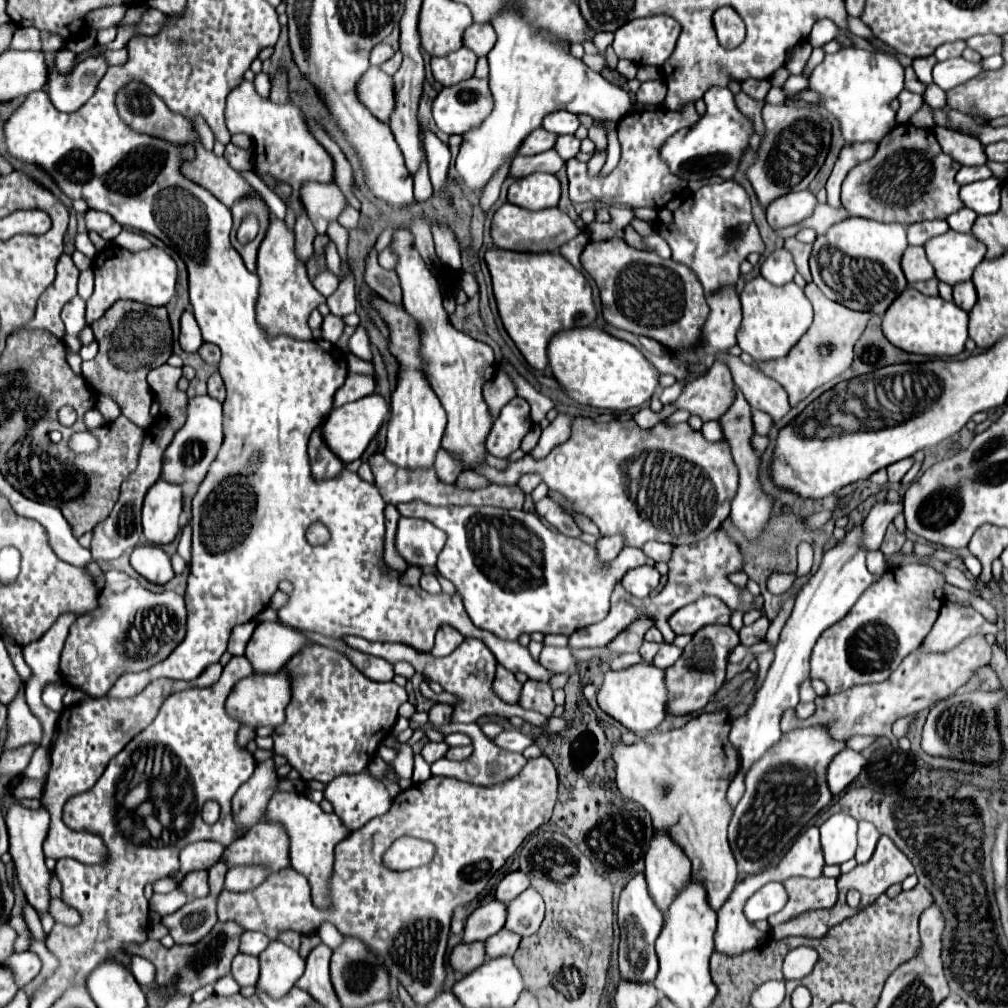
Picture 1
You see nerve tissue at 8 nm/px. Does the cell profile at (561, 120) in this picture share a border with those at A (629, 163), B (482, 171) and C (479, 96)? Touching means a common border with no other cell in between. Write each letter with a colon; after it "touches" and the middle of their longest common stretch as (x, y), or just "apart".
A: apart
B: touches (557, 111)
C: apart

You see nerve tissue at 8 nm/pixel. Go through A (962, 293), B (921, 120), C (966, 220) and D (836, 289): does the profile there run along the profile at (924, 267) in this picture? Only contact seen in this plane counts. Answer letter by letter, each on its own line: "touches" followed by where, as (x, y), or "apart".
A: apart
B: apart
C: apart
D: touches (901, 267)

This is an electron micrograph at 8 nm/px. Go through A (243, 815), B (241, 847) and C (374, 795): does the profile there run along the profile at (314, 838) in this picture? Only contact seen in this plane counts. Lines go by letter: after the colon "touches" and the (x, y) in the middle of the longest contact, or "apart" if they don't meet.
A: touches (267, 804)
B: touches (287, 835)
C: touches (342, 821)

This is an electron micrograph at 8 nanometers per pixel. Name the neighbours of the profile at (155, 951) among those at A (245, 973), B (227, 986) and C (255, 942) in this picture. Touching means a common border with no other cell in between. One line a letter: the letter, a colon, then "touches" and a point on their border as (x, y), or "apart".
A: touches (231, 962)
B: touches (221, 977)
C: touches (239, 941)

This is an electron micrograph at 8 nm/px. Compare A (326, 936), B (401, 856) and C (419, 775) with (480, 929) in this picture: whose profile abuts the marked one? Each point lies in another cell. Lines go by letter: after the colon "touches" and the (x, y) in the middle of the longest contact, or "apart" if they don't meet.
A: apart
B: apart
C: apart

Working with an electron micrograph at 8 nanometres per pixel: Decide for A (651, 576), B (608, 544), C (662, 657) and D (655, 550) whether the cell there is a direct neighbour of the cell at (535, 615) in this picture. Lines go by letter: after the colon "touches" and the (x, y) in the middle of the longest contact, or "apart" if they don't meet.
A: touches (636, 567)
B: touches (611, 559)
C: apart
D: touches (648, 555)

